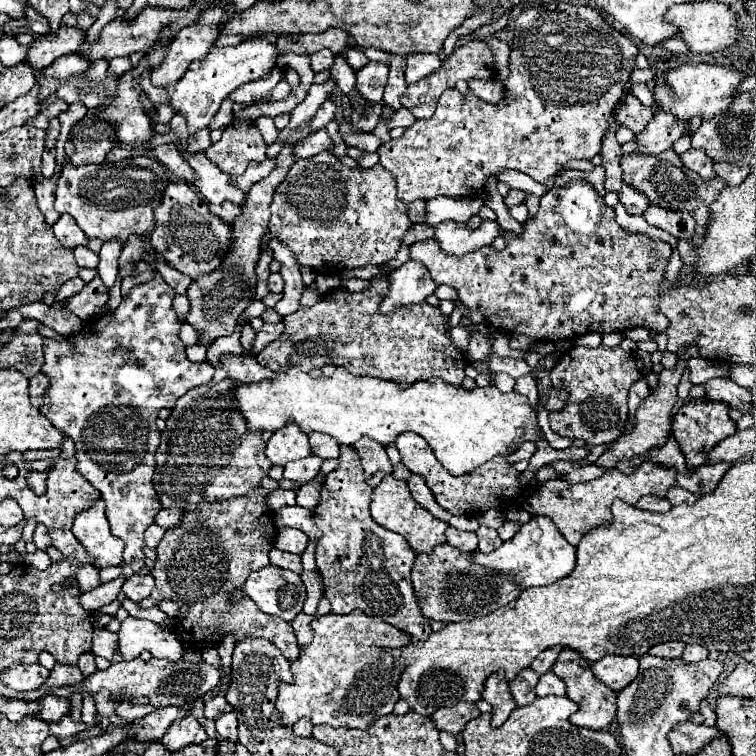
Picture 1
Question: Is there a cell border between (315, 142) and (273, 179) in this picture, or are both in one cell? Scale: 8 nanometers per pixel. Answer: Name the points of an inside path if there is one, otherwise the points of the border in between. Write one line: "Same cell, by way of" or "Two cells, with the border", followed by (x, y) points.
Two cells, with the border (297, 160), (293, 156), (293, 153), (291, 152), (291, 146), (295, 144), (295, 142), (298, 142), (301, 138), (307, 137), (309, 135), (309, 132)

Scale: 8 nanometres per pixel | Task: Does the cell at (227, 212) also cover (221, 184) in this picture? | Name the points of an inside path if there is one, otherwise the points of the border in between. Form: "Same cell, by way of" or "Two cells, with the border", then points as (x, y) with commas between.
Two cells, with the border (209, 204), (222, 204), (225, 202), (230, 202), (234, 205), (242, 206)

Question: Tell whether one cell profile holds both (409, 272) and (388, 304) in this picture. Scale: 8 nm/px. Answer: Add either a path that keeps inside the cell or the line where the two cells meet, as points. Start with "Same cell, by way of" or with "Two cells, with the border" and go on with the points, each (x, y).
Same cell, by way of (404, 292)

